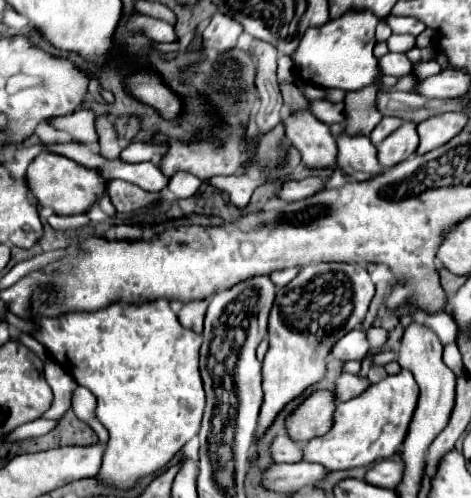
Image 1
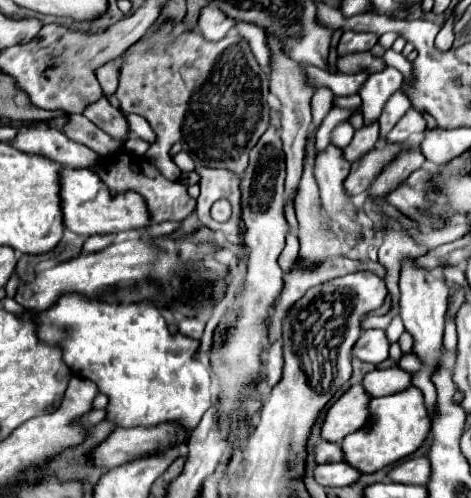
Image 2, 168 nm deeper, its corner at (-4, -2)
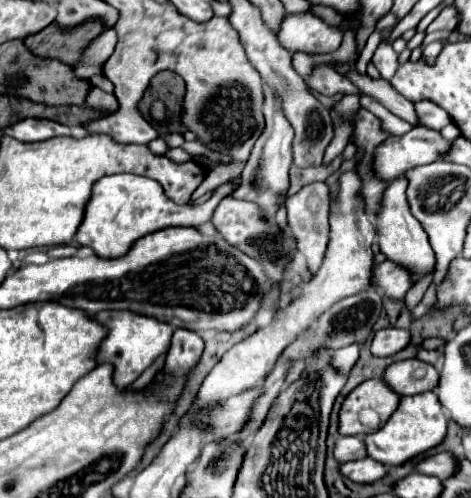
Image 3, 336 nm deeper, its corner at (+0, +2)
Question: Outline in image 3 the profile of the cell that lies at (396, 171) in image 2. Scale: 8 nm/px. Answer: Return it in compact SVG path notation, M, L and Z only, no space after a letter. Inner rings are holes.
M400 176L396 178L390 188L386 188L384 192L384 202L382 202L382 212L378 212L378 232L376 232L376 240L380 244L382 254L388 256L388 260L394 260L398 264L404 264L406 268L412 268L412 274L416 278L422 278L426 272L434 270L436 258L432 252L432 246L428 242L428 236L424 232L424 228L414 220L410 206L406 202L406 178Z

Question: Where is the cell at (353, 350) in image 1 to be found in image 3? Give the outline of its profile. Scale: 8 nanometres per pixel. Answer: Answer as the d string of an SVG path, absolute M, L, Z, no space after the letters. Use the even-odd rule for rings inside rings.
M384 328L384 330L376 332L370 350L374 356L392 356L392 354L404 350L410 344L410 338L412 338L412 334L408 330Z

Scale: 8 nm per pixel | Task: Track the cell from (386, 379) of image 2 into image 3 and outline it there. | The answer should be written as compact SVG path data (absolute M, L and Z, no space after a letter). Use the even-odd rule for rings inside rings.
M418 358L394 362L384 372L384 380L392 384L392 388L396 388L396 392L402 396L430 392L438 386L438 378L440 372L432 364L426 364Z

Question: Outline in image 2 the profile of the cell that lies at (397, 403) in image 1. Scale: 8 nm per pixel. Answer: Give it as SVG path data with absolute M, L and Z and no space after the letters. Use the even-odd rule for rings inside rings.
M416 386L390 396L372 398L368 404L368 412L370 412L368 422L358 432L346 436L340 444L344 452L344 462L352 464L352 468L356 468L362 474L376 472L388 464L394 464L410 456L420 448L420 444L430 432L430 420L424 406L424 396Z

